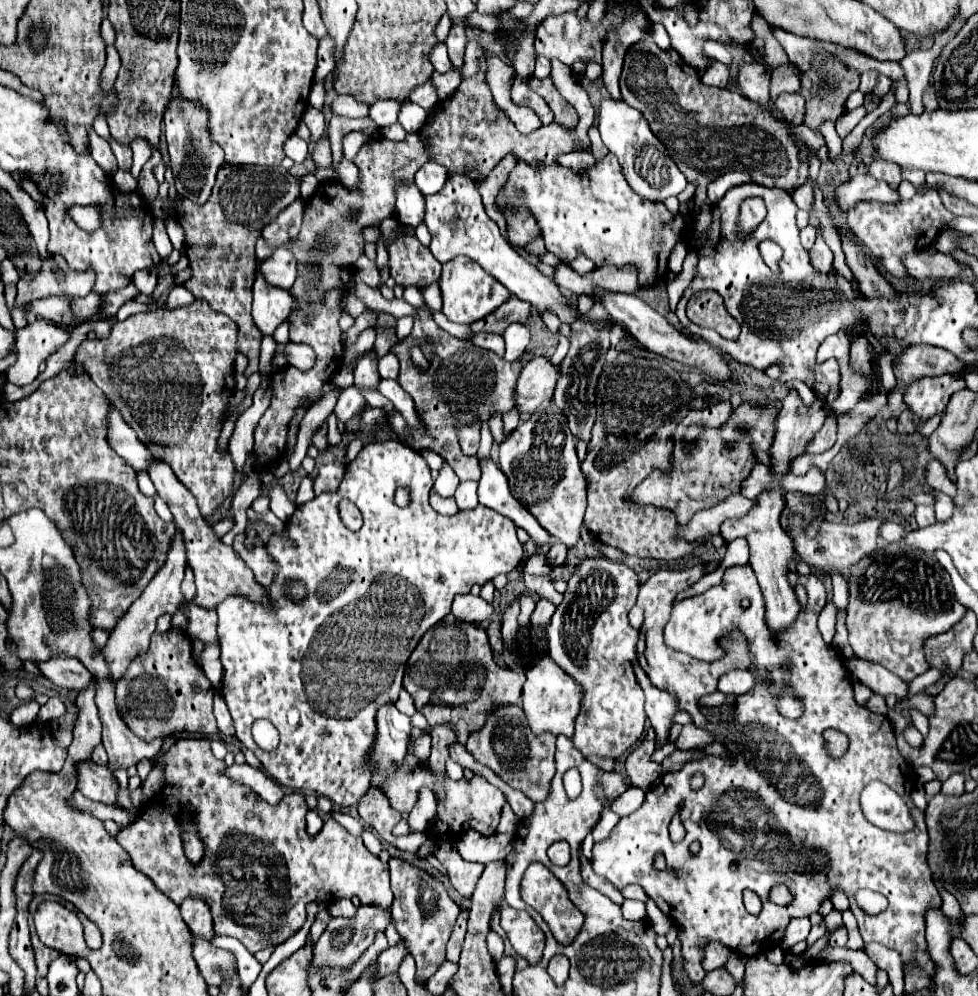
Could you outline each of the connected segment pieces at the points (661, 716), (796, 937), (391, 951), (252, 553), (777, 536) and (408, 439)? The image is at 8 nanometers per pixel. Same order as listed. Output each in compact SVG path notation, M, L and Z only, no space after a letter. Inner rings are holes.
M634 663L634 671L636 671L638 683L646 695L646 715L648 715L654 731L658 733L658 747L662 747L668 741L668 729L672 725L672 717L678 713L678 703L674 701L674 697L670 693L650 685L648 675L640 669L638 663Z
M808 917L792 919L790 925L788 925L788 931L786 931L786 937L784 937L782 943L784 943L786 947L792 947L792 945L804 941L804 939L808 937L808 933L810 933L810 927L812 927L812 925L810 925Z
M402 941L396 947L388 947L384 953L380 953L380 957L378 957L378 975L396 973L398 971L398 965L404 959L406 953L408 951L406 951L406 947L404 947Z
M238 533L234 537L232 547L244 559L244 563L252 569L256 583L260 583L262 587L268 587L272 583L272 579L274 579L274 561L266 553L266 549L264 547L252 547L252 549L248 549L244 533Z
M780 489L762 491L756 497L756 505L742 519L728 519L722 523L722 529L720 529L720 533L726 541L734 541L738 537L744 537L748 541L750 565L758 577L758 583L762 587L762 595L766 601L766 621L776 633L786 629L796 619L796 615L800 611L800 603L798 603L798 599L796 599L796 595L786 579L786 573L788 573L786 563L792 561L794 547L780 525L780 513L784 509L784 503L786 503L784 493Z
M416 309L412 333L402 343L392 345L390 353L394 353L400 361L398 383L414 399L414 407L424 429L420 431L410 427L408 433L398 433L390 425L390 421L384 419L382 423L372 427L370 431L372 441L384 443L386 439L398 439L400 443L406 443L410 449L416 449L418 453L428 449L440 455L454 469L460 481L478 481L480 479L478 461L476 457L466 457L460 453L454 427L474 421L486 421L494 411L502 411L502 413L510 411L514 407L514 383L524 363L520 361L508 363L506 359L498 359L498 355L494 355L492 351L484 351L468 341L450 337L434 323L430 311L426 309ZM424 339L430 339L434 345L434 363L430 363L430 369L426 373L418 371L408 355L408 349L412 345L420 345Z

